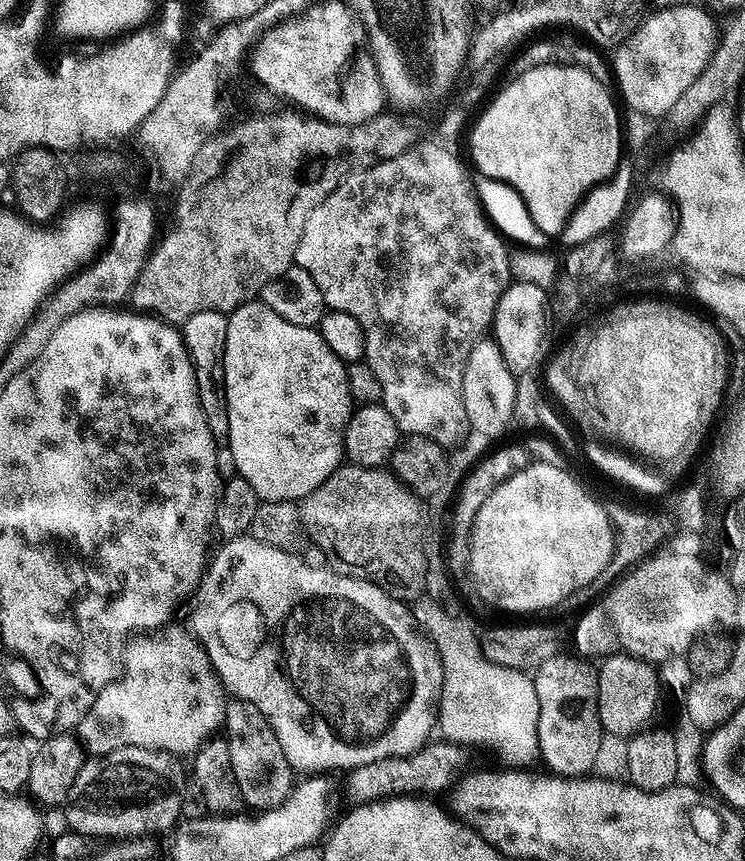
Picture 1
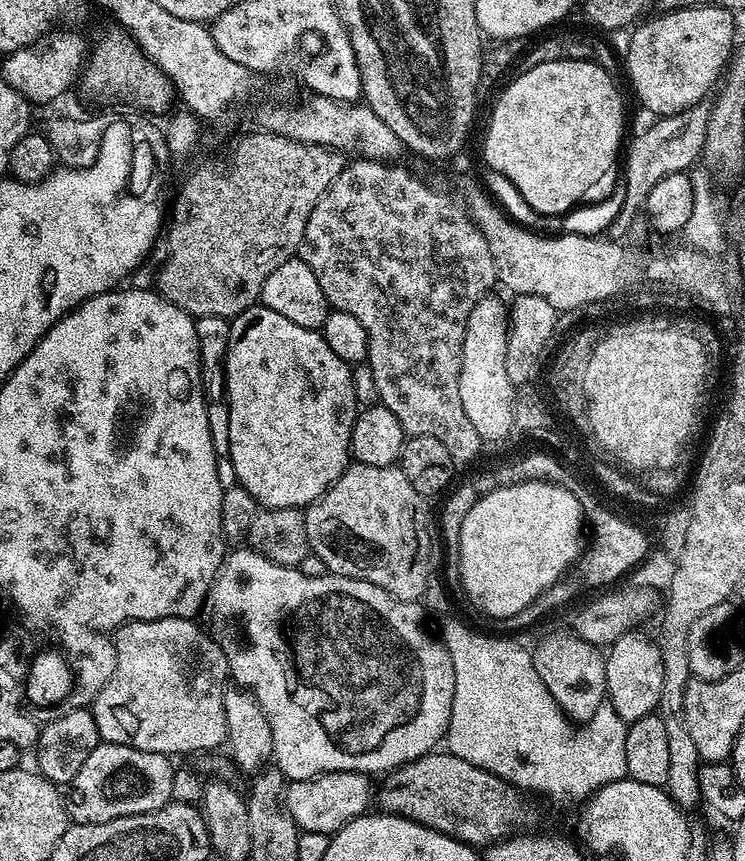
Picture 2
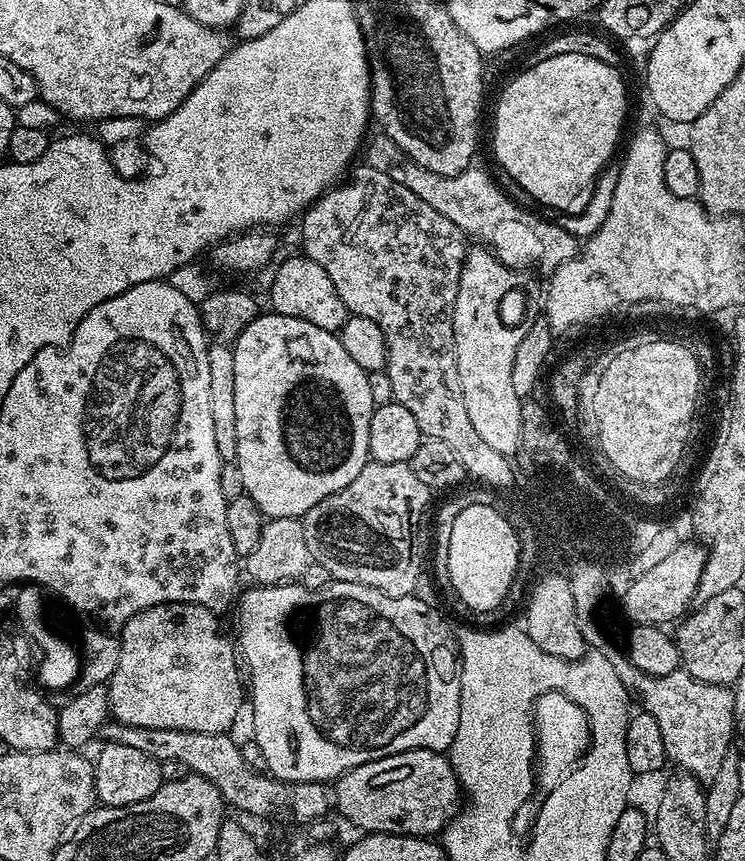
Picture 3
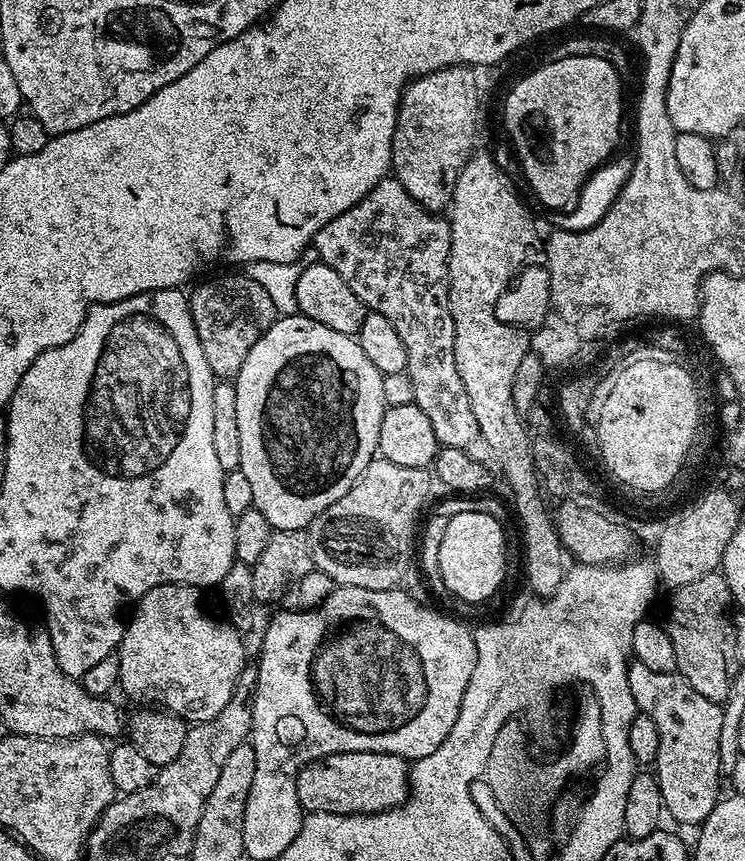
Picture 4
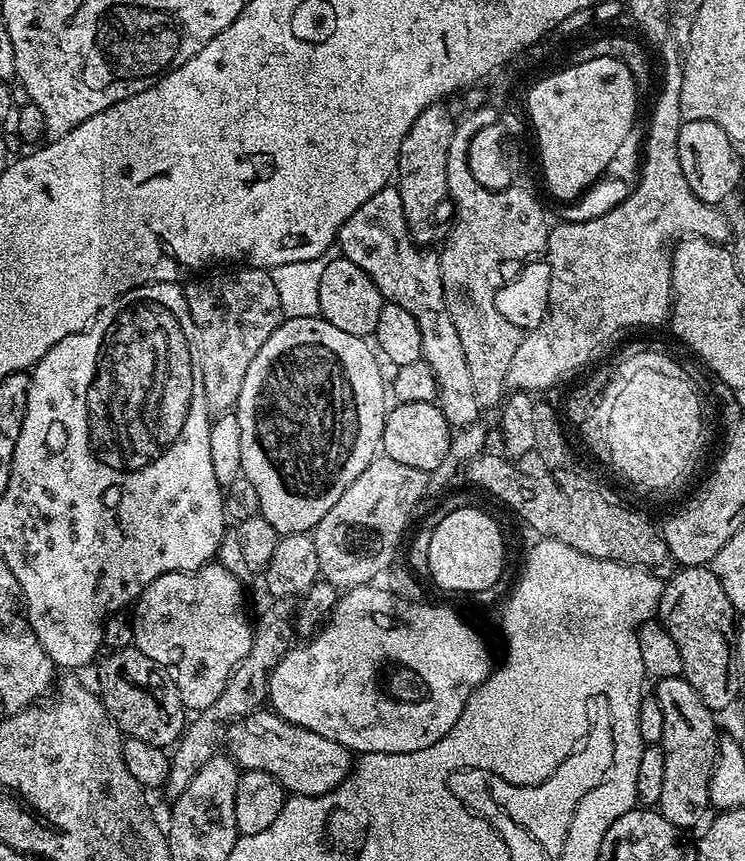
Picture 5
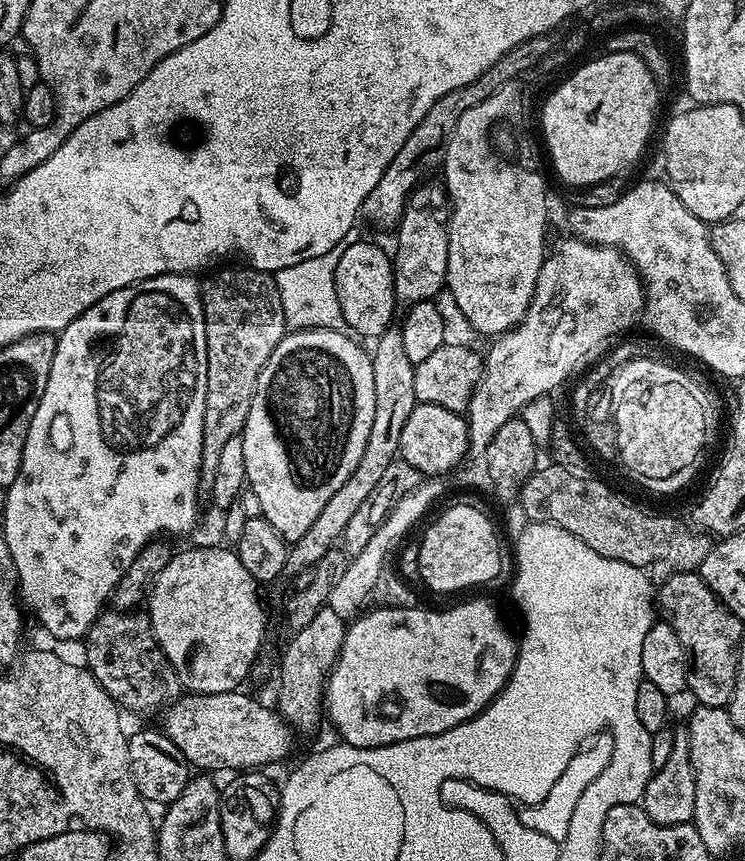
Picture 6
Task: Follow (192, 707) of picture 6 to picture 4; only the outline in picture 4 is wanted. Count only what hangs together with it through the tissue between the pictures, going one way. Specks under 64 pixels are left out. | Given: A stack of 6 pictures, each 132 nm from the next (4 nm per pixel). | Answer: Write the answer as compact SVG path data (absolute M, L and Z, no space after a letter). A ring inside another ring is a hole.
M343 752L333 756L325 756L315 764L307 764L296 776L296 797L305 813L325 812L326 814L342 814L343 816L365 816L375 812L385 812L391 808L399 808L408 798L410 785L408 774L409 761L402 756L391 756L381 752Z

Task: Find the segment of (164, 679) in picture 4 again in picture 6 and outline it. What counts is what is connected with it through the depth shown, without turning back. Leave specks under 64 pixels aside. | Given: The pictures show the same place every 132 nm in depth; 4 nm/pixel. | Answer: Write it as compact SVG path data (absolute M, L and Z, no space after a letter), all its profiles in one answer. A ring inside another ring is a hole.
M231 547L224 548L188 548L185 552L177 551L171 558L170 562L166 562L166 566L162 570L162 574L158 574L158 578L152 583L151 589L146 597L146 615L152 633L156 639L156 645L164 651L164 657L170 662L170 666L176 672L177 678L180 679L181 689L187 690L189 693L195 694L222 694L223 692L233 691L234 684L232 680L249 679L252 666L256 663L261 655L260 643L264 640L264 608L260 605L260 596L256 593L258 589L258 581L250 574L250 570L246 570L246 566L242 566L242 562L236 556L235 551Z

